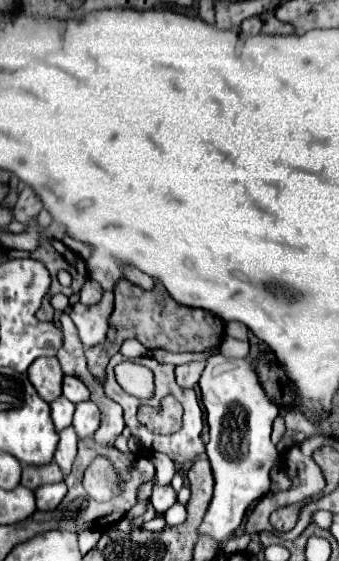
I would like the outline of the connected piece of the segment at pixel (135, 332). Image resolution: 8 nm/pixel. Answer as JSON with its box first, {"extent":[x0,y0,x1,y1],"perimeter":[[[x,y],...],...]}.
{"extent":[85,278,223,380],"perimeter":[[[123,278],[115,284],[113,294],[115,294],[115,308],[113,308],[113,314],[109,316],[107,338],[105,338],[105,342],[97,344],[95,348],[85,350],[89,372],[99,380],[105,378],[105,364],[109,362],[109,358],[115,352],[119,352],[119,348],[125,340],[137,338],[137,336],[139,336],[139,340],[151,340],[151,336],[149,336],[151,332],[147,332],[147,330],[139,332],[143,328],[157,326],[157,346],[159,348],[163,346],[169,352],[203,352],[223,340],[223,320],[217,314],[177,304],[167,294],[163,284],[159,284],[159,282],[155,282],[155,288],[143,290]]]}

